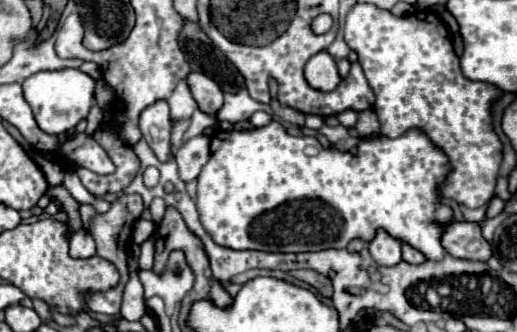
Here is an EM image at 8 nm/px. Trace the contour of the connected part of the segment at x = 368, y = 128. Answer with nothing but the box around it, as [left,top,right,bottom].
[355,109,379,137]

